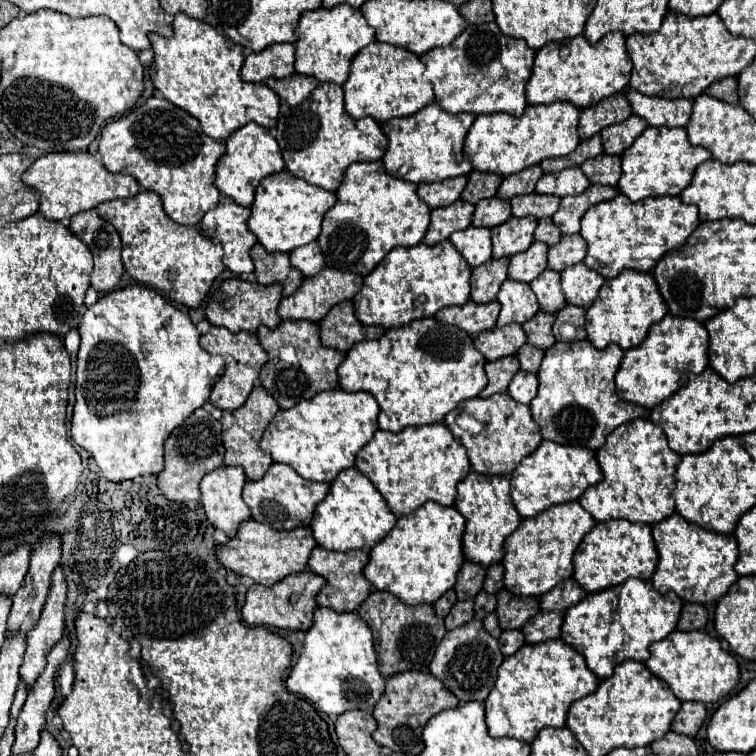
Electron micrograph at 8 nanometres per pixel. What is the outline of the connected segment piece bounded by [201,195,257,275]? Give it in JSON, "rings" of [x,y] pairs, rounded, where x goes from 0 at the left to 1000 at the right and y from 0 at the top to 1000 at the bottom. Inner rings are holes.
{"rings":[[[292,258],[287,274],[266,290],[269,308],[295,324],[295,348],[313,364],[335,358],[329,329],[340,321],[340,313],[327,303],[324,292],[329,282],[329,274],[313,271],[306,261]]]}

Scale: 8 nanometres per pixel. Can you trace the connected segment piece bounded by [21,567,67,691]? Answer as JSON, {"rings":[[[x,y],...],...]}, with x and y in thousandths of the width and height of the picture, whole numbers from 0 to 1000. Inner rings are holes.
{"rings":[[[75,750],[70,758],[62,798],[57,803],[57,813],[52,816],[46,832],[36,837],[36,861],[28,880],[28,901],[33,903],[36,914],[41,914],[41,906],[46,906],[46,901],[57,890],[62,880],[62,864],[83,845],[86,787],[89,787],[89,771],[81,758],[81,750]]]}

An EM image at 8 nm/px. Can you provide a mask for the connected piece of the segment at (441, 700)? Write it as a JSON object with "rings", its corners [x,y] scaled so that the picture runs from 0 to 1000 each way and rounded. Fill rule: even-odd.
{"rings":[[[538,888],[538,890],[525,890],[522,896],[512,898],[509,914],[504,925],[496,930],[493,948],[499,954],[499,964],[491,970],[491,975],[504,985],[517,993],[533,993],[538,999],[554,999],[560,991],[560,978],[554,970],[560,967],[560,959],[578,943],[589,938],[604,935],[607,927],[599,917],[594,917],[586,903],[570,890],[557,890],[557,888]]]}

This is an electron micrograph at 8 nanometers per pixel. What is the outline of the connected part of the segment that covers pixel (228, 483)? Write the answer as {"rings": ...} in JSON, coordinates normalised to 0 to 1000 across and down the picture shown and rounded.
{"rings":[[[290,618],[274,626],[266,639],[266,668],[282,697],[298,702],[300,710],[313,705],[319,689],[329,687],[329,673],[319,660],[321,639],[327,636],[319,618]]]}

